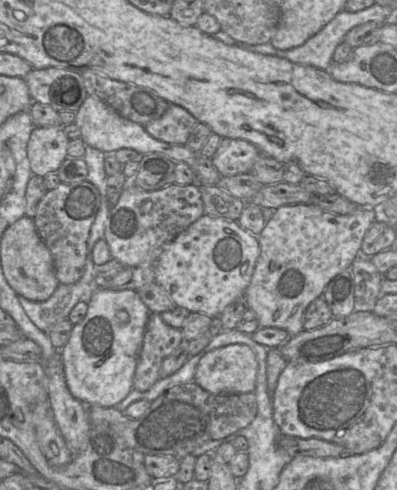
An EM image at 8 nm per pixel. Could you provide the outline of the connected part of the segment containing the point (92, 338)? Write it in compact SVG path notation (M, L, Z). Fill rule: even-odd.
M99 287L88 302L85 318L74 324L70 338L61 348L66 383L71 394L85 405L113 407L133 389L133 377L151 311L134 289L112 290Z

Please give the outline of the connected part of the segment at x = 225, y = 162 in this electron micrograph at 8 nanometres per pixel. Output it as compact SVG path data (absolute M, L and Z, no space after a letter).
M222 138L211 160L222 176L249 173L262 152L244 139Z

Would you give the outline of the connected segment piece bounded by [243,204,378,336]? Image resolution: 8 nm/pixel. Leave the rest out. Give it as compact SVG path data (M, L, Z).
M285 205L276 209L273 217L258 235L260 255L256 261L251 281L244 293L246 307L253 310L260 328L275 327L294 336L303 328L303 315L308 305L321 297L327 284L344 269L351 266L361 253L365 233L377 217L378 211L370 207L358 207L352 214L340 215L321 210L315 205Z

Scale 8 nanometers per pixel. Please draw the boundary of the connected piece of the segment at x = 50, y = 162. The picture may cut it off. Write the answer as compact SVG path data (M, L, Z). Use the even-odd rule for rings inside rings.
M35 127L27 145L32 173L43 177L56 172L68 157L69 141L63 127Z

